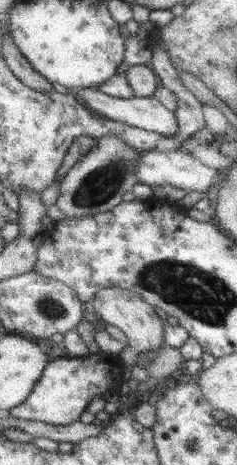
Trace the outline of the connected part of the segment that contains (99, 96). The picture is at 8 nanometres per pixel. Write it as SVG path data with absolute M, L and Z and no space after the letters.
M91 88L68 91L69 95L76 93L91 110L111 120L163 136L174 136L178 133L176 114L154 97L114 98Z

